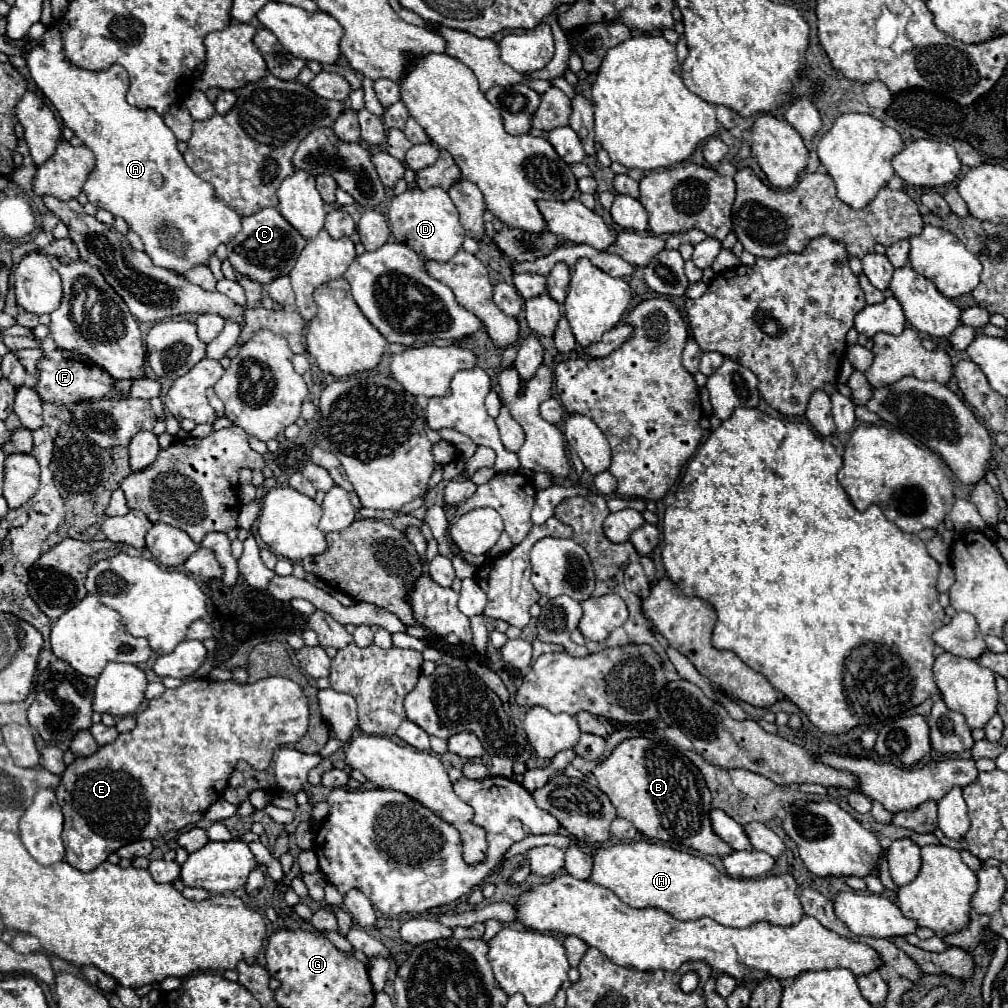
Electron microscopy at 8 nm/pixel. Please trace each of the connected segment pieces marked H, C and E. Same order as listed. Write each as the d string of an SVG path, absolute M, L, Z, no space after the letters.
M648 840L640 842L624 842L614 846L598 846L592 854L594 866L590 874L590 882L610 888L624 904L630 908L660 908L674 916L676 920L698 920L698 918L712 918L722 926L734 926L734 928L746 928L754 922L766 920L770 924L796 924L804 912L800 906L800 900L796 896L796 882L790 874L782 876L766 876L766 878L752 878L752 880L738 880L732 876L720 874L708 860L692 856L682 850L674 850L666 844L656 844Z
M264 208L258 214L242 218L242 230L228 242L228 260L242 276L248 276L260 284L268 284L272 278L290 274L304 246L306 240L302 234L278 212L278 208Z
M272 676L272 678L264 678L264 680L258 680L254 684L240 684L236 680L226 680L226 682L218 682L218 680L212 680L212 678L194 678L194 680L188 680L184 682L182 686L174 688L174 690L166 690L160 698L154 698L148 702L146 710L142 710L142 714L136 716L136 728L132 732L126 732L126 734L120 734L112 744L104 744L100 746L92 756L82 756L82 758L76 758L62 774L62 784L58 786L56 790L56 796L58 796L58 802L60 802L60 808L64 812L64 828L66 830L78 830L82 836L86 836L86 842L82 844L82 852L80 856L74 854L70 848L66 848L66 862L70 866L74 866L76 870L82 870L82 872L92 872L98 864L102 864L108 854L116 852L120 846L126 846L130 842L138 842L138 840L146 840L146 838L158 838L166 832L178 832L194 822L198 822L204 812L208 810L208 806L212 802L216 802L218 798L222 798L224 794L224 788L228 786L228 778L236 766L238 760L244 760L248 762L252 768L256 770L266 770L270 764L272 764L272 756L274 756L274 750L286 746L286 744L294 744L298 742L304 734L306 734L306 728L308 728L308 700L302 692L302 688L288 680L288 678L282 678L282 676Z

